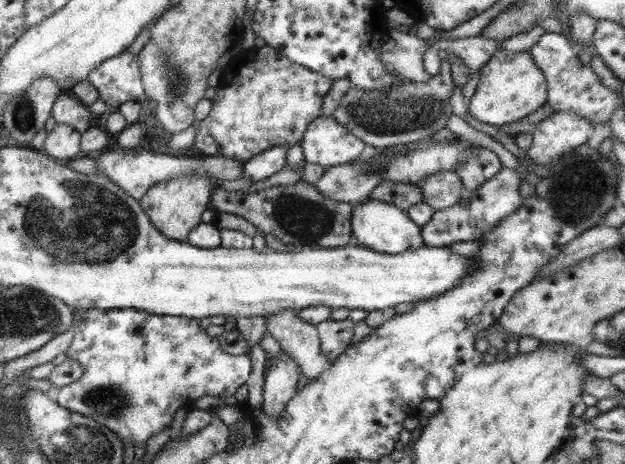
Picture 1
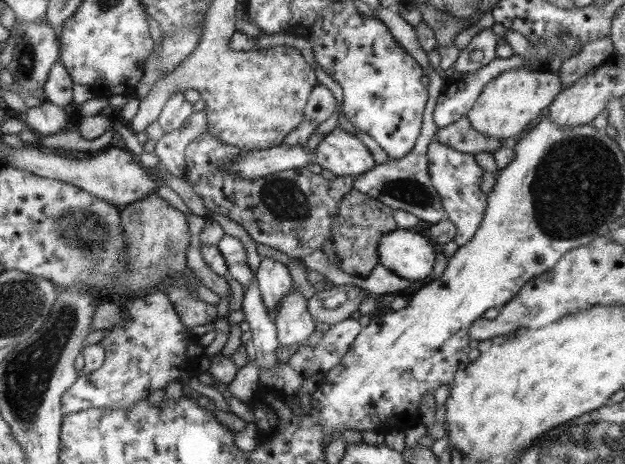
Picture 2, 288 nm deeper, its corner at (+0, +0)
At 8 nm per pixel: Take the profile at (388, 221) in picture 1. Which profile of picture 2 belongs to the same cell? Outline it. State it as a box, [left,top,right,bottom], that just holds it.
[377,228,437,284]

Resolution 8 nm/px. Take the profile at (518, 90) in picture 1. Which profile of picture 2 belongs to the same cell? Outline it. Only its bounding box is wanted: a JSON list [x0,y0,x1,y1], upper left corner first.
[467,66,563,140]

